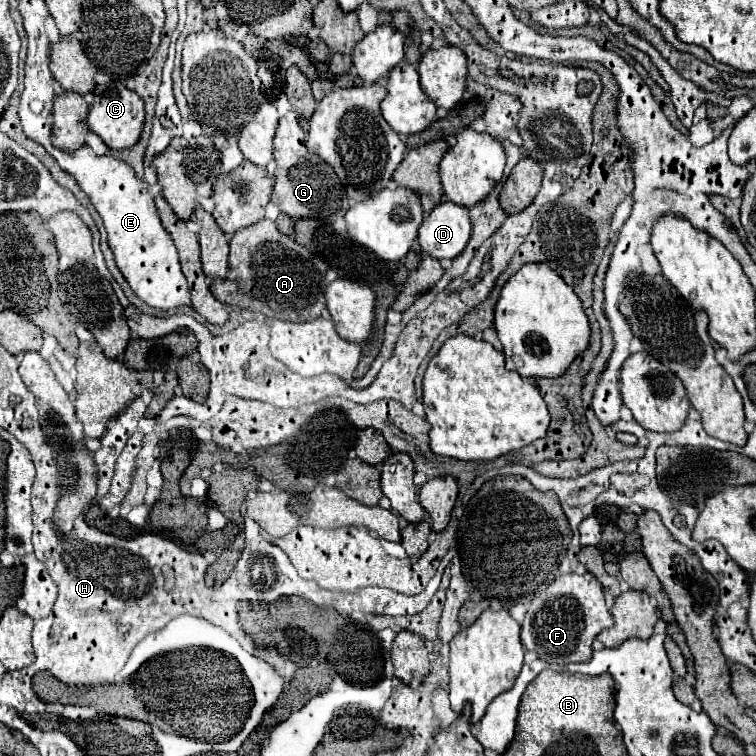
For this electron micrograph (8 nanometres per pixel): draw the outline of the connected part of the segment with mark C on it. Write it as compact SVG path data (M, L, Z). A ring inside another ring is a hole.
M112 80L108 84L98 84L92 94L94 94L94 104L90 106L90 112L86 118L88 128L94 134L98 134L104 140L104 144L112 150L122 150L122 148L134 146L138 142L142 126L144 126L144 100L136 92L128 90L118 80Z

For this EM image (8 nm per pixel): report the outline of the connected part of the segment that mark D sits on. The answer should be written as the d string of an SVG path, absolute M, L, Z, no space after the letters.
M444 200L422 220L418 228L418 244L424 256L452 260L464 250L470 230L468 208Z

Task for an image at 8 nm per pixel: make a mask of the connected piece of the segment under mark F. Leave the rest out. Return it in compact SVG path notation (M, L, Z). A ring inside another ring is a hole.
M564 574L556 578L540 596L536 596L522 622L522 646L538 654L544 662L570 664L586 662L592 656L594 638L614 624L606 608L602 584L590 574Z

